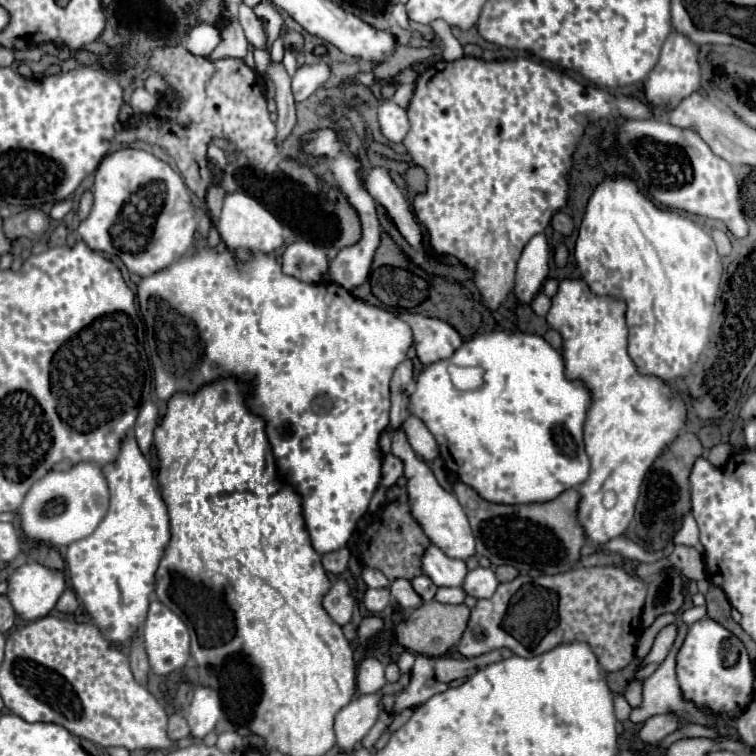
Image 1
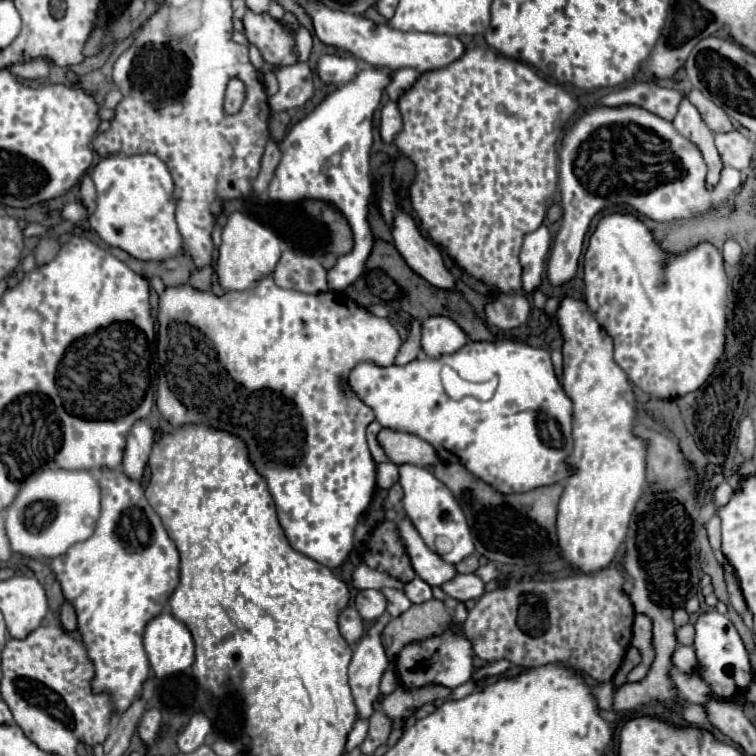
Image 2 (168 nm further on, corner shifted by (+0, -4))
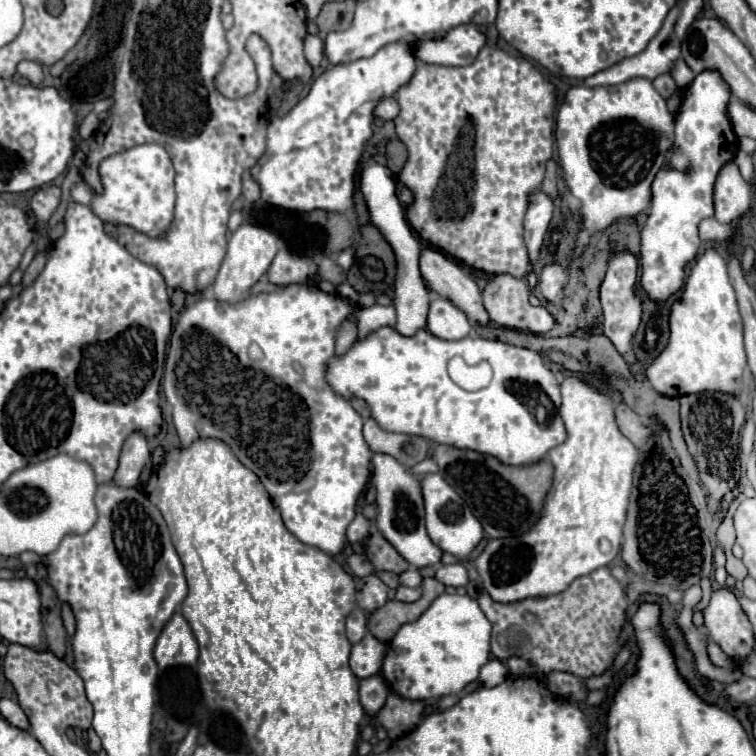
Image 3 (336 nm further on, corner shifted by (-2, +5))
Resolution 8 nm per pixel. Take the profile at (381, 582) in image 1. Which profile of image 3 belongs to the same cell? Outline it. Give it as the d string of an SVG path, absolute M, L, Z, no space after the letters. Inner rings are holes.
M399 586L397 588L397 594L395 594L397 600L403 600L403 602L415 602L421 598L421 590L419 588L407 588L407 586Z

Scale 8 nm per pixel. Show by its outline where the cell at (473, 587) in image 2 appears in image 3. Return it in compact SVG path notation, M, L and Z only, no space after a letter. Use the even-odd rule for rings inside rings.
M459 562L447 564L447 566L439 566L437 572L435 572L435 578L439 582L443 582L445 586L455 586L455 588L467 586L467 582L469 582L467 568L463 564L459 564Z

